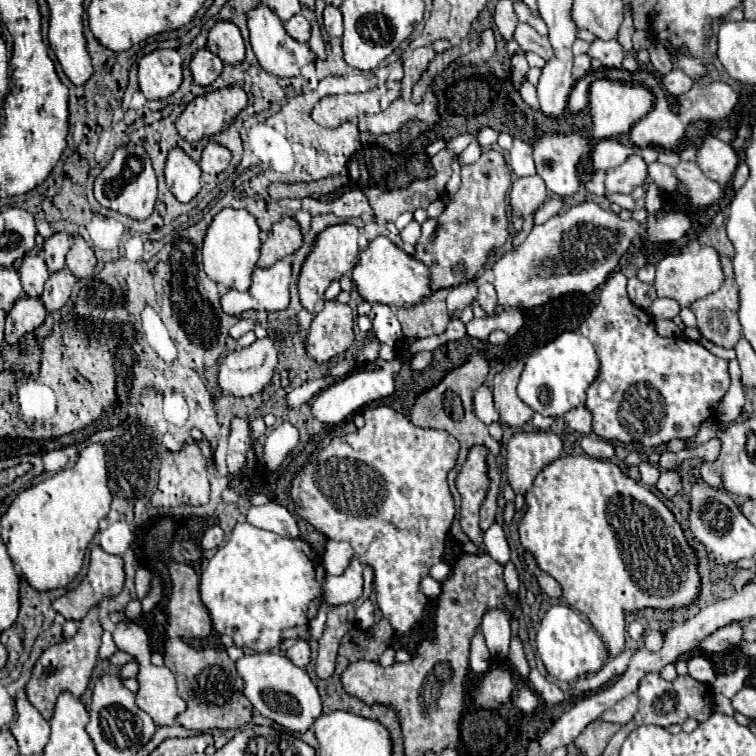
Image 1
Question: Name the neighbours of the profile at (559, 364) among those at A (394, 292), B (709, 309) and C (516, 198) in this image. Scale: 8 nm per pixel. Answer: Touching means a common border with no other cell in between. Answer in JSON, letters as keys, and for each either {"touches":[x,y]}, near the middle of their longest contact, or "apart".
{"A":"apart","B":"apart","C":"apart"}

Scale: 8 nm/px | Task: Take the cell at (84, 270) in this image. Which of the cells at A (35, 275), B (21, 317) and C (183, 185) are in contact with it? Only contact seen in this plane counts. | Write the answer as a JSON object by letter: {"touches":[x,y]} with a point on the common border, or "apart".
{"A":"apart","B":"apart","C":"apart"}

